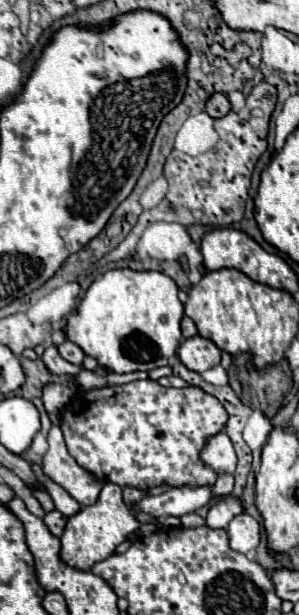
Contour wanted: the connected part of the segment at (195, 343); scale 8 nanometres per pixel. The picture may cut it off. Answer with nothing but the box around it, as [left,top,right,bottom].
[178,335,220,373]

